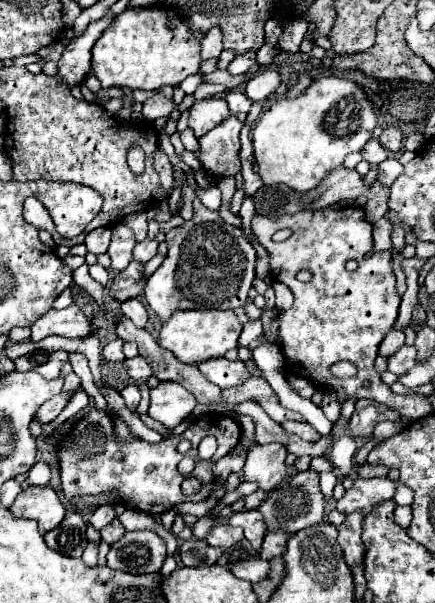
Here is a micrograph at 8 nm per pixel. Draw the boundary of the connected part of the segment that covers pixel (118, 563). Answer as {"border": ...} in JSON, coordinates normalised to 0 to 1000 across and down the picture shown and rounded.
{"border":[[[345,879],[290,882],[285,892],[262,899],[248,915],[248,939],[299,952],[368,949],[382,925],[382,902]]]}

